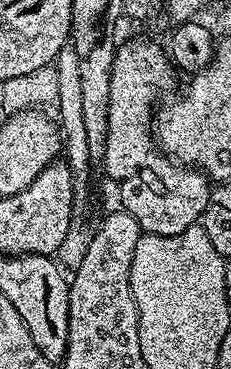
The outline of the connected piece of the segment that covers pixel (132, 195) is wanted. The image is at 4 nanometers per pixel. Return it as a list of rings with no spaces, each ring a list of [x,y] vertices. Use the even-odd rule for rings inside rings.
[[[131,39],[128,43],[120,42],[116,46],[115,60],[109,77],[109,129],[105,137],[105,153],[101,166],[107,170],[107,175],[113,182],[123,183],[119,187],[122,210],[131,214],[141,231],[149,235],[185,233],[190,226],[202,220],[203,210],[213,199],[212,184],[207,176],[202,173],[179,175],[180,168],[159,150],[153,138],[153,108],[164,98],[162,95],[174,85],[175,75],[177,76],[177,71],[171,62],[170,54],[147,39]]]

